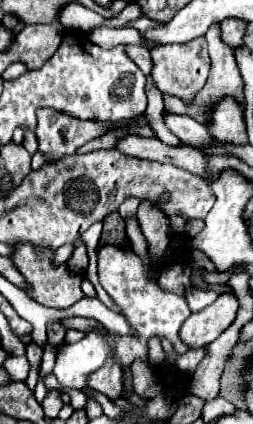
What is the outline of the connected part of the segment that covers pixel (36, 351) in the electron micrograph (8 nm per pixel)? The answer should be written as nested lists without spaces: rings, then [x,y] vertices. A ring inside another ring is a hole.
[[[33,342],[28,344],[26,348],[26,357],[30,363],[30,370],[28,373],[28,377],[25,381],[25,384],[32,392],[34,391],[35,386],[37,384],[42,356],[43,356],[43,348],[41,346],[38,346]]]

